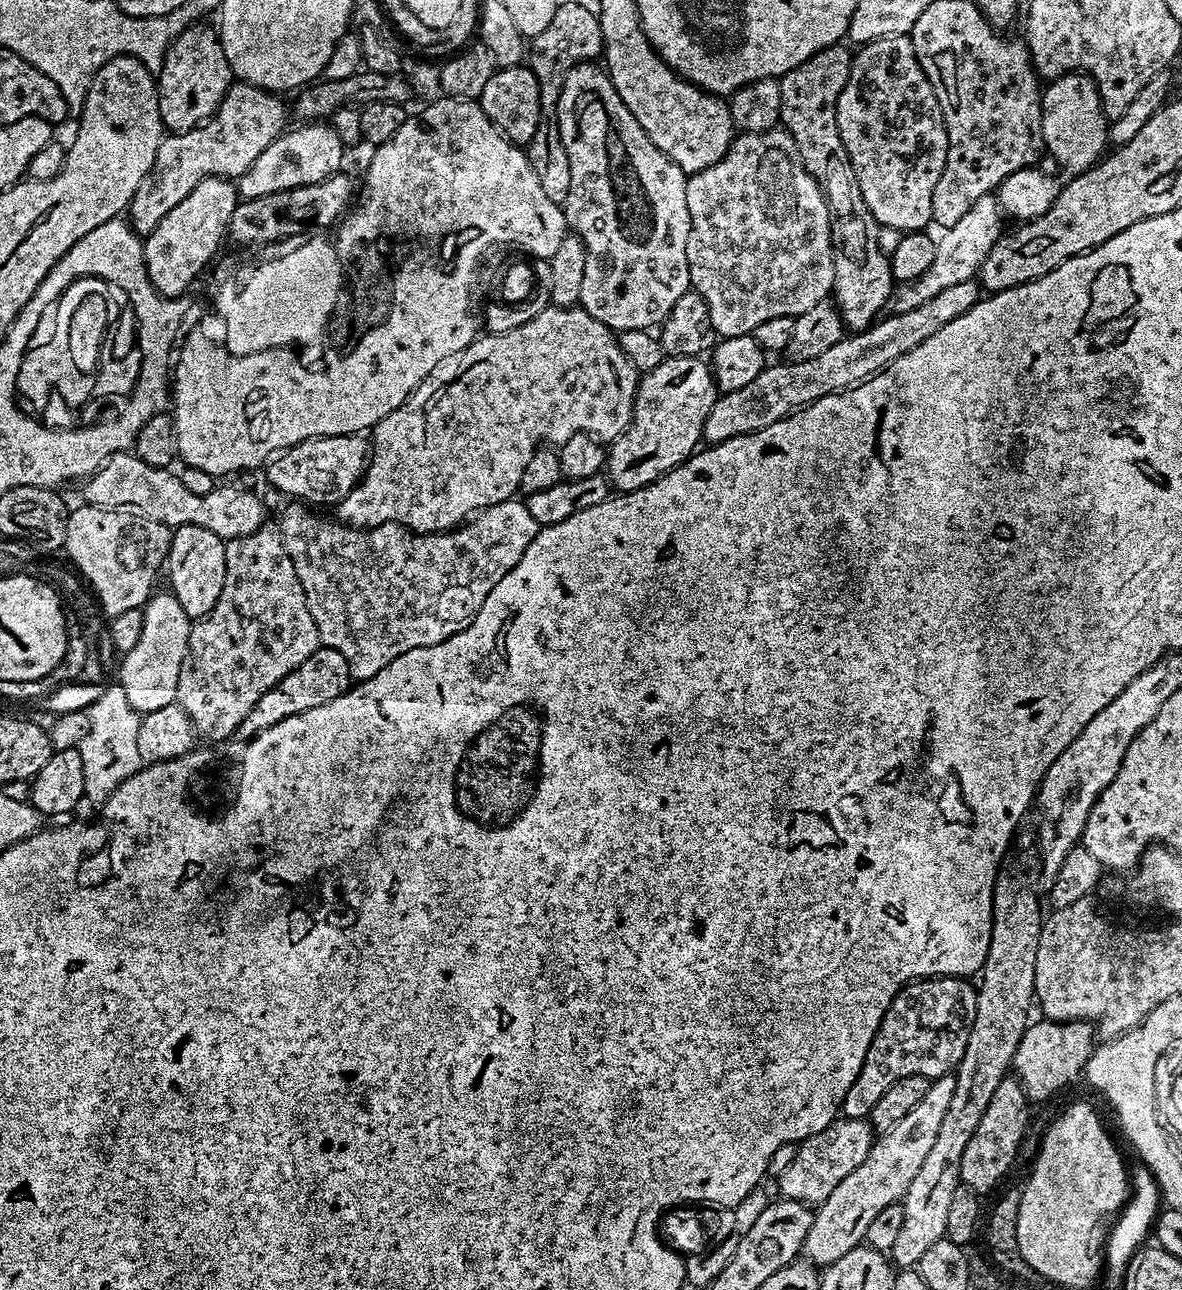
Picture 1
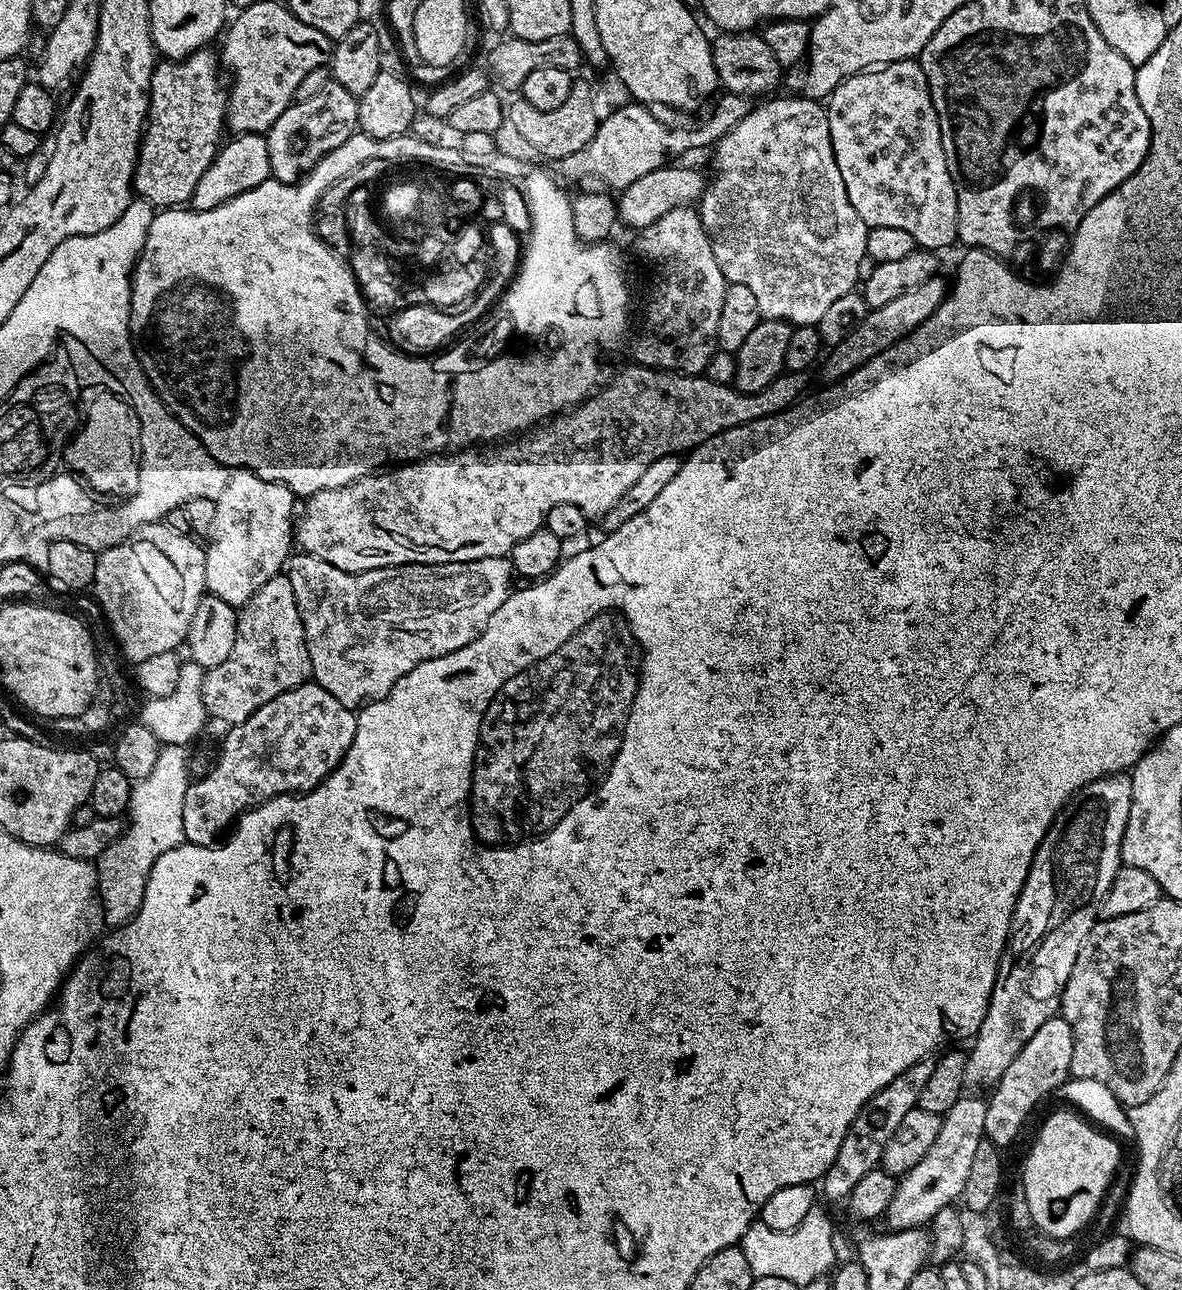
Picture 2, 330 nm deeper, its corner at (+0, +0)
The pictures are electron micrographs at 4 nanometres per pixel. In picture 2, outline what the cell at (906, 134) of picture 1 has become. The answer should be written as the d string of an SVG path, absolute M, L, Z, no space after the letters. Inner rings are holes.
M915 59L911 60L895 60L893 64L877 66L871 70L856 72L852 76L847 76L837 88L832 91L831 96L826 100L826 111L828 113L828 125L830 126L830 142L834 150L834 158L838 162L838 174L842 174L842 182L846 182L846 194L850 198L850 206L854 206L854 210L858 210L858 218L862 218L862 222L867 224L869 228L877 228L878 226L894 226L898 230L906 230L906 234L910 234L910 238L916 240L917 245L924 250L941 250L940 248L948 248L951 244L957 243L956 238L956 219L958 218L958 198L954 190L954 178L950 178L950 166L946 166L946 150L942 150L942 134L940 133L940 123L938 122L938 114L934 110L934 102L930 98L930 90L926 82L926 74L922 70L922 66Z

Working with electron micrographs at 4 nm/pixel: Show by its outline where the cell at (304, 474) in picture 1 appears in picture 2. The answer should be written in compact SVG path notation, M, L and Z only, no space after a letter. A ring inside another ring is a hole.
M238 468L229 473L227 484L220 493L217 493L215 501L216 515L206 535L210 544L205 547L205 587L211 595L222 598L222 602L242 606L270 578L281 573L293 551L296 495L280 481L264 479L248 468Z

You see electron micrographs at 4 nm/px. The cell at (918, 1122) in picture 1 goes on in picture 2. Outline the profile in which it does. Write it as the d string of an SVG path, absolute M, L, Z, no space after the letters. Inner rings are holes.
M1131 775L1103 776L1079 788L1064 803L1064 808L1046 830L1030 862L1026 882L1016 899L1012 930L1004 943L1004 953L996 971L986 1018L982 1018L982 1026L971 1041L972 1052L967 1053L965 1085L995 1085L996 1081L1002 1078L1002 1074L1006 1074L1006 1066L1010 1066L1010 1062L1018 1058L1018 1050L1022 1050L1022 1046L1030 1042L1038 1026L1057 1015L1060 995L1070 978L1070 970L1078 958L1078 950L1082 950L1086 934L1090 934L1090 930L1095 926L1102 898L1106 890L1110 890L1110 882L1114 882L1117 870L1122 867L1120 843L1126 830L1126 822L1130 818L1131 801Z

